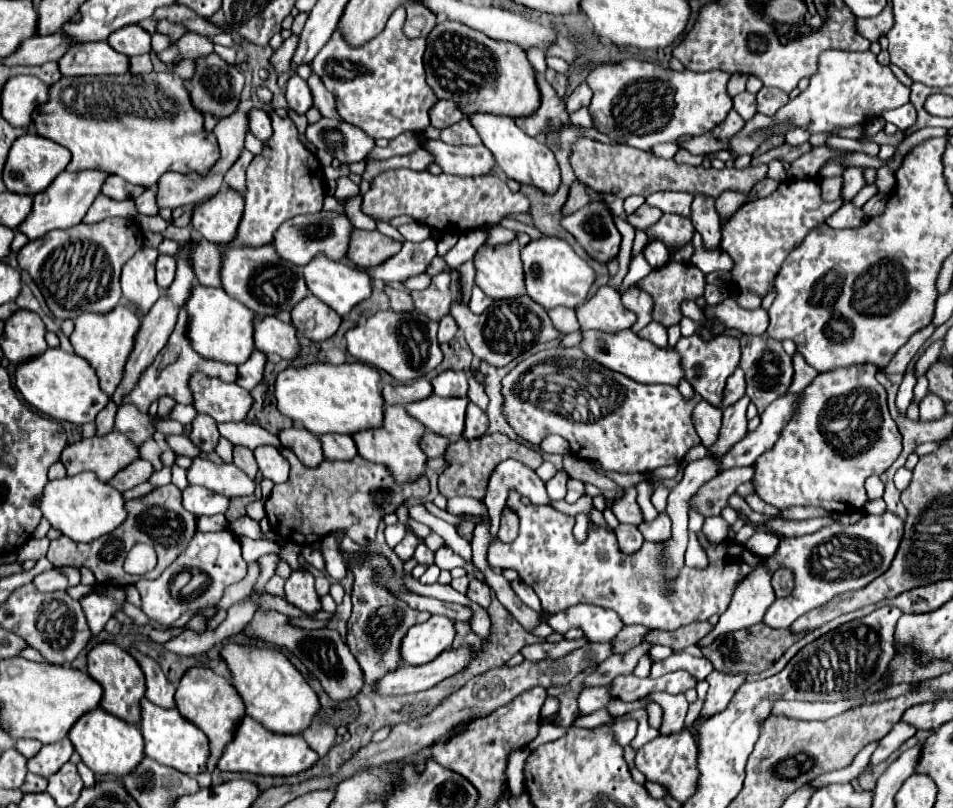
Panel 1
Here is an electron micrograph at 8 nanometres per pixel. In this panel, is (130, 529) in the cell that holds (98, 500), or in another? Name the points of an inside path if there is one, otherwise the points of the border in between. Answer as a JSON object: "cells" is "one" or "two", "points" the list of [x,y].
{"cells":"two","points":[[86,543],[91,543],[104,535],[108,535],[108,533],[115,531],[124,523],[128,518],[128,510],[125,506],[126,501]]}

